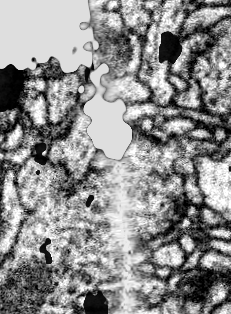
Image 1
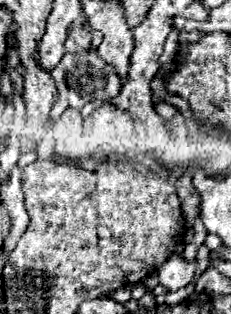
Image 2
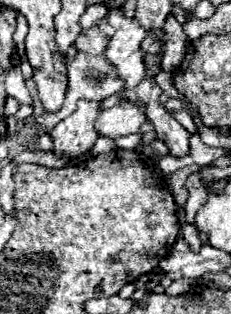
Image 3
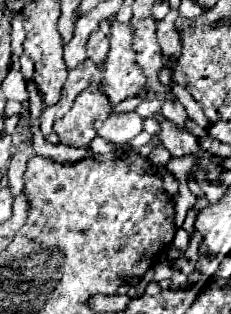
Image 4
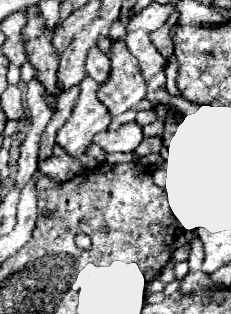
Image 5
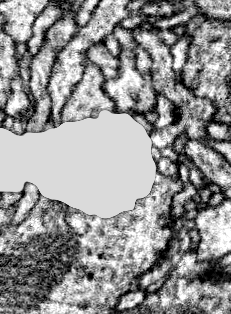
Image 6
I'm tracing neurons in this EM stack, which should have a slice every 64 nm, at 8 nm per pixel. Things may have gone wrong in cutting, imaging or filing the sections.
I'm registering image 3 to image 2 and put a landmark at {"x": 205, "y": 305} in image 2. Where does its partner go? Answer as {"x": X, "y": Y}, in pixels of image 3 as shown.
{"x": 204, "y": 304}

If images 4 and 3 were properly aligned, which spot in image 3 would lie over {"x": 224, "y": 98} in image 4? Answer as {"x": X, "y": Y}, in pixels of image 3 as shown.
{"x": 225, "y": 103}

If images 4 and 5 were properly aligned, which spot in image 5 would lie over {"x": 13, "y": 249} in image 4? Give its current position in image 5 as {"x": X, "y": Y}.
{"x": 16, "y": 263}

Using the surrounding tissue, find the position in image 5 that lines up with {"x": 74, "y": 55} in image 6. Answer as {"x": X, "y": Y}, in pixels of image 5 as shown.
{"x": 71, "y": 64}

